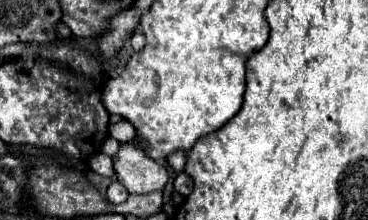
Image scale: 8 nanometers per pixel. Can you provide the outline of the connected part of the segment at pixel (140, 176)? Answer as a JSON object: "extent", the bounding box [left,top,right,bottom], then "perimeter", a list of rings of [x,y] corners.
{"extent":[114,144,170,194],"perimeter":[[[122,144],[120,152],[114,156],[114,172],[130,194],[164,190],[170,178],[162,162],[146,160],[142,152],[130,144]]]}

